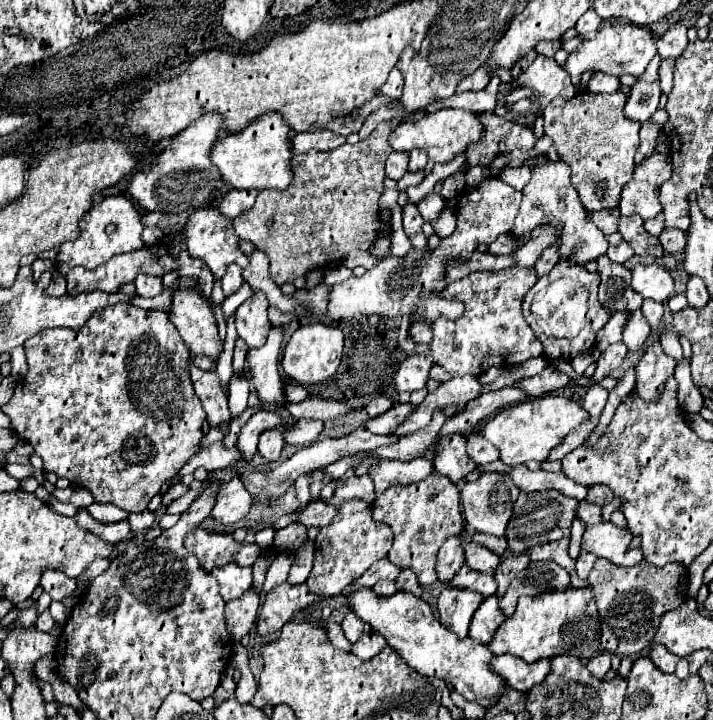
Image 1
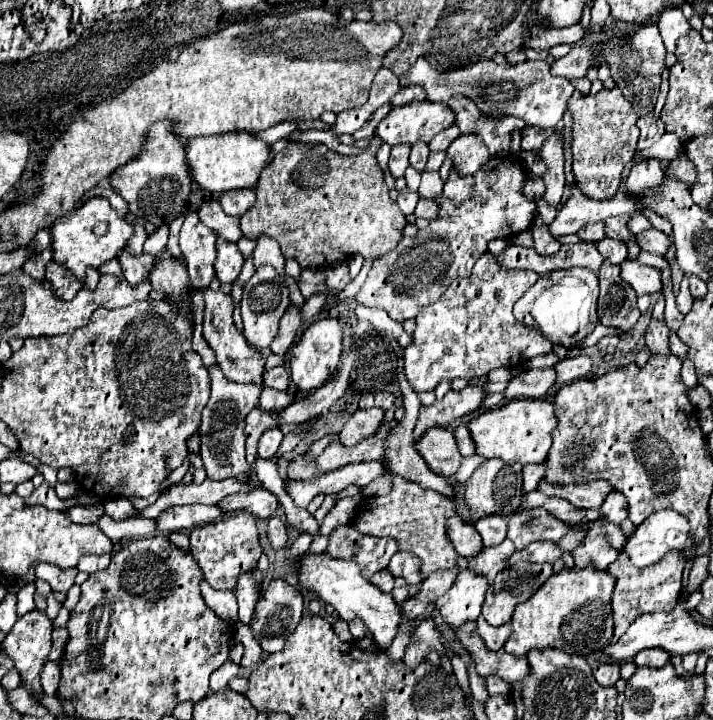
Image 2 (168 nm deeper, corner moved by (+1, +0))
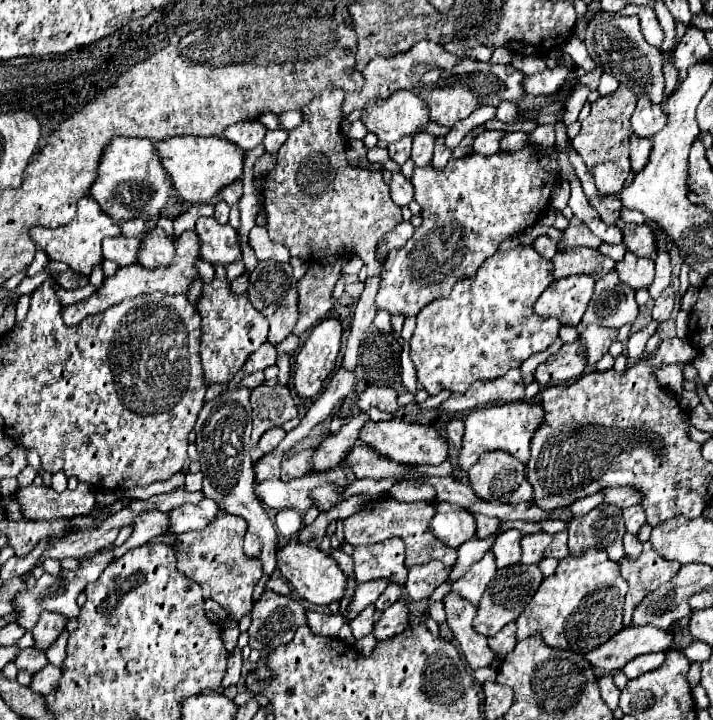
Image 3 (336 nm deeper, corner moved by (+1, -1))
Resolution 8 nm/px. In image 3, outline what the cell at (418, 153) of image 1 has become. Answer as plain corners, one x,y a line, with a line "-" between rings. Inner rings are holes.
417,132
413,136
413,162
415,166
427,166
433,158
433,146
435,146
435,138
427,132

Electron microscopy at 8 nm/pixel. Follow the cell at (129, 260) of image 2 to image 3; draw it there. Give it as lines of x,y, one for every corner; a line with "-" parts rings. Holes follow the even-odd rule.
105,238
103,240
103,256
107,260
117,262
119,266
127,264
137,264
137,254
139,254
139,238

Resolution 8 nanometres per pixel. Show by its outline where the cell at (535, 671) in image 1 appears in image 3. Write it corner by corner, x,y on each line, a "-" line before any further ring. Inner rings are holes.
447,594
443,598
445,612
447,612
447,626
451,628
459,648
463,650
467,664
477,670
477,668
495,668
501,664
501,658
495,658
491,648
487,646
487,638
473,628
473,620
477,614
477,608
467,604
463,598
457,594

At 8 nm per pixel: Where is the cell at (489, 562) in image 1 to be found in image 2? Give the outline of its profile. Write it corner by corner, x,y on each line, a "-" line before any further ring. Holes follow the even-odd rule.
459,515
451,517
447,521
447,537
453,543
455,551
461,557
473,557
475,553
481,551
483,543
479,541
479,533
475,531
475,527
471,523
467,523
465,519
461,519

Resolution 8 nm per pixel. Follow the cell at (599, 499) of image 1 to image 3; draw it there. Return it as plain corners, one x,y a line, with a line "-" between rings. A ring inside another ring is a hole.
631,506
631,508
623,510
623,520
625,520
627,532
637,534
639,528
645,524
645,512
641,506

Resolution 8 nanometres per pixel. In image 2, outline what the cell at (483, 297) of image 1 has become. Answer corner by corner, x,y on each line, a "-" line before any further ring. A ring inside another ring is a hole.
485,253
473,267
471,277
459,277
455,279
449,289
441,295
439,301
427,305
427,309
419,311
417,325
413,331
413,341
405,349
405,375
413,389
417,393
421,391
433,391
443,379
451,381
455,377
473,379
483,377
491,369
497,367
517,367
531,357
547,355
553,351
553,343
539,331
533,331
531,327
519,323
513,317
513,305
515,301
539,279
537,273
523,271
523,269
505,269
497,263
497,257
491,253

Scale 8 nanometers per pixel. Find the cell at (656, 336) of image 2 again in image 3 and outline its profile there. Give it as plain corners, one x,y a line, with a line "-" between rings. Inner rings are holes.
667,288
657,300
655,300
655,306
653,306
653,320
657,322
667,322
669,316
671,316
671,310
673,310
673,304
675,304
675,296
677,292
673,288

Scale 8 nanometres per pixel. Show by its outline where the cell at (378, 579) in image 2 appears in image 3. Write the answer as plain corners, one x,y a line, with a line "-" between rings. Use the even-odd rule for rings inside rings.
381,578
381,580
371,580
371,582
367,582
367,584
359,584
357,590
355,590
355,594
353,594
353,600
351,600
351,604
349,604
349,610
347,610
345,618
347,618
347,620
353,620
365,606
375,604
375,600
381,596
381,592
383,592
387,586
389,586
389,582
383,580
383,578

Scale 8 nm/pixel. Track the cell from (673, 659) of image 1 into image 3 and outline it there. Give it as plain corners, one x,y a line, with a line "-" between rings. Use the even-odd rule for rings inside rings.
657,652
657,654
643,654
639,658
633,658
631,662
627,662
627,666
623,666
623,672
627,674
627,678
637,678
639,674
651,672
655,668
659,668
665,662
665,654

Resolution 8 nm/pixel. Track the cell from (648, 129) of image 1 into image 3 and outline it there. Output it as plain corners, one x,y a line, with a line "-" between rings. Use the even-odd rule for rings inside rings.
643,94
637,100
637,108
633,112
631,124
633,124
633,132
639,138
653,138
667,124
667,116
663,114
663,106
655,106

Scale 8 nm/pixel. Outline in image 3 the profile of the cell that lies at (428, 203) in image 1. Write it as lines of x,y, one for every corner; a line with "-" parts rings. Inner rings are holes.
437,142
435,154
433,154
433,160
431,160
431,166
435,166
435,170
443,170
447,166
449,158
451,158
451,150
447,150
445,144

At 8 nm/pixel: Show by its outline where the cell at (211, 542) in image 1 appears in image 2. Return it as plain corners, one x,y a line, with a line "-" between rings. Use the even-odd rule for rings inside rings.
239,511
237,515
223,517
221,521
195,527
191,531
189,539
191,539
191,555
199,563
207,583
213,589
233,591
237,587
239,575
251,571
263,553
255,519
247,511

